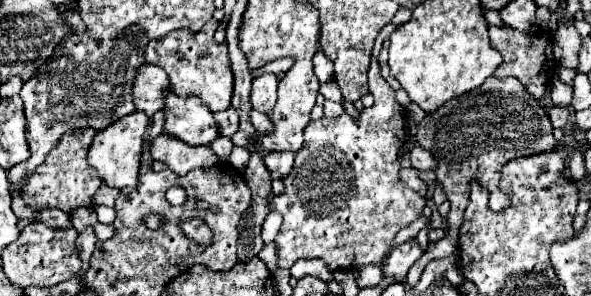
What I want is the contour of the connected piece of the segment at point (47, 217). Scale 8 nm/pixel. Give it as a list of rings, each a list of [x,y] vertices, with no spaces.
[[[43,211],[39,213],[39,221],[53,229],[69,229],[69,215],[65,215],[63,211]]]

